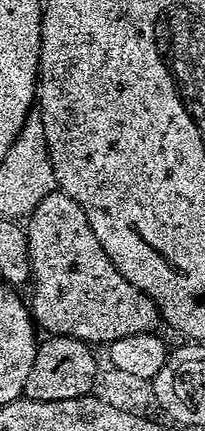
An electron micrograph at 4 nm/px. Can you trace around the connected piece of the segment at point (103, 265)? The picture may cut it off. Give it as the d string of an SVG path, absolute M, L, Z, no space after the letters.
M58 189L50 191L31 210L25 223L25 238L27 260L31 263L30 282L35 283L29 310L48 336L72 335L92 345L106 345L117 341L117 337L155 331L160 326L155 302L121 277L73 197Z

